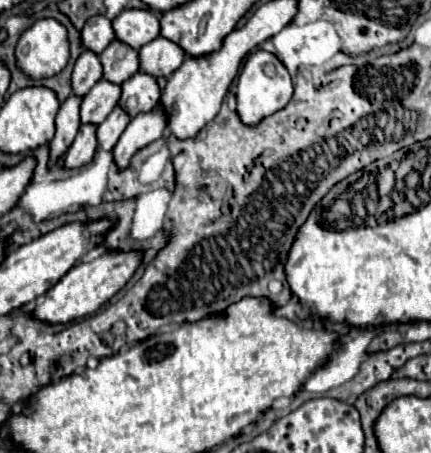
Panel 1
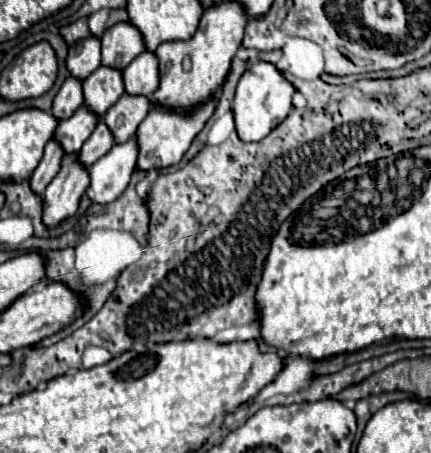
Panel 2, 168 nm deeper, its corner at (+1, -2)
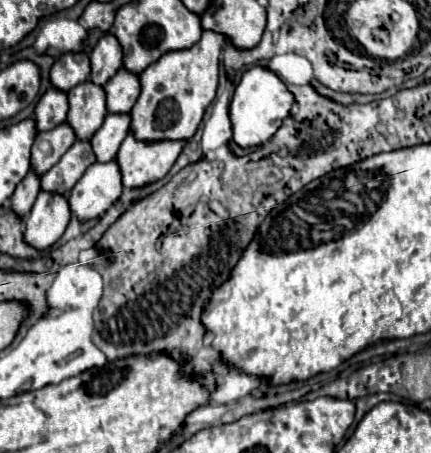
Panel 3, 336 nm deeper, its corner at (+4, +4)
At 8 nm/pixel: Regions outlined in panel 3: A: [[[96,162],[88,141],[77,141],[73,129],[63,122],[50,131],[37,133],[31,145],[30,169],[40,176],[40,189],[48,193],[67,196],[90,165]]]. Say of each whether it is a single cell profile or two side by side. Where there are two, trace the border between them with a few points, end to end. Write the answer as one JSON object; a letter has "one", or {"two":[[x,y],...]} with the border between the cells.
{"A":{"two":[[76,141],[48,171],[40,176]]}}

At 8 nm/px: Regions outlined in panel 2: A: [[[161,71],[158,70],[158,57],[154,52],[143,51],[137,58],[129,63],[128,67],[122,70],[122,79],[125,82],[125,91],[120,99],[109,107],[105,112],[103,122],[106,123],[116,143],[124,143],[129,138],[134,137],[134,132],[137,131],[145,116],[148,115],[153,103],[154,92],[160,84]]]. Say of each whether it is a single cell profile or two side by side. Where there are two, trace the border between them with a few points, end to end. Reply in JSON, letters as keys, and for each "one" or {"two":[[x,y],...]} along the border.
{"A":{"two":[[125,93],[144,94],[152,99]]}}

